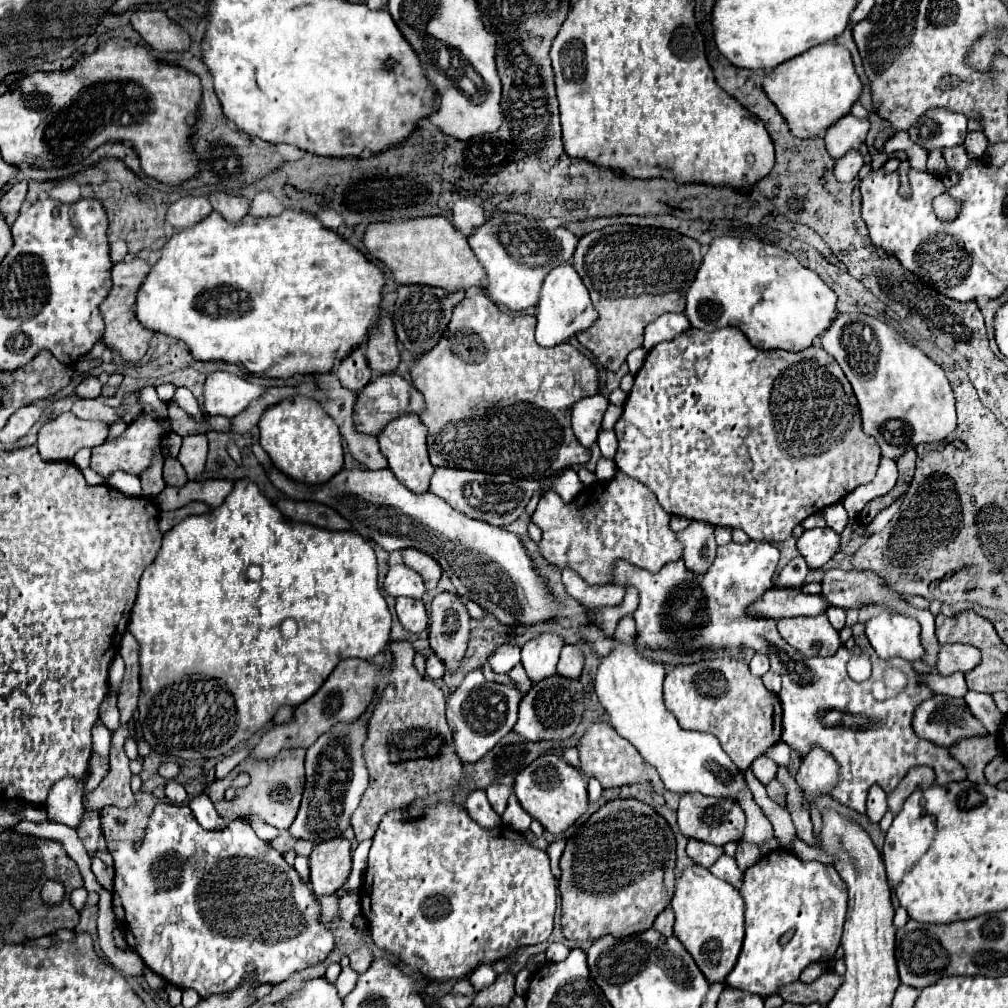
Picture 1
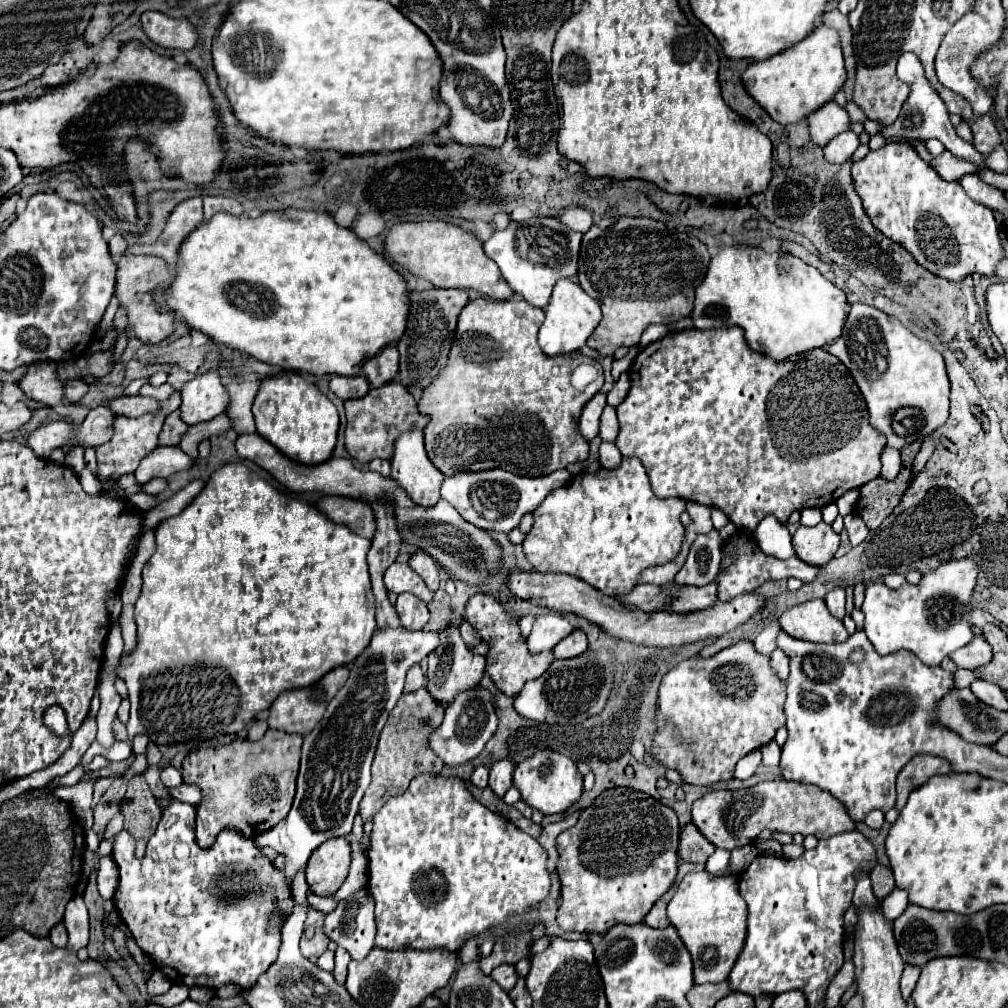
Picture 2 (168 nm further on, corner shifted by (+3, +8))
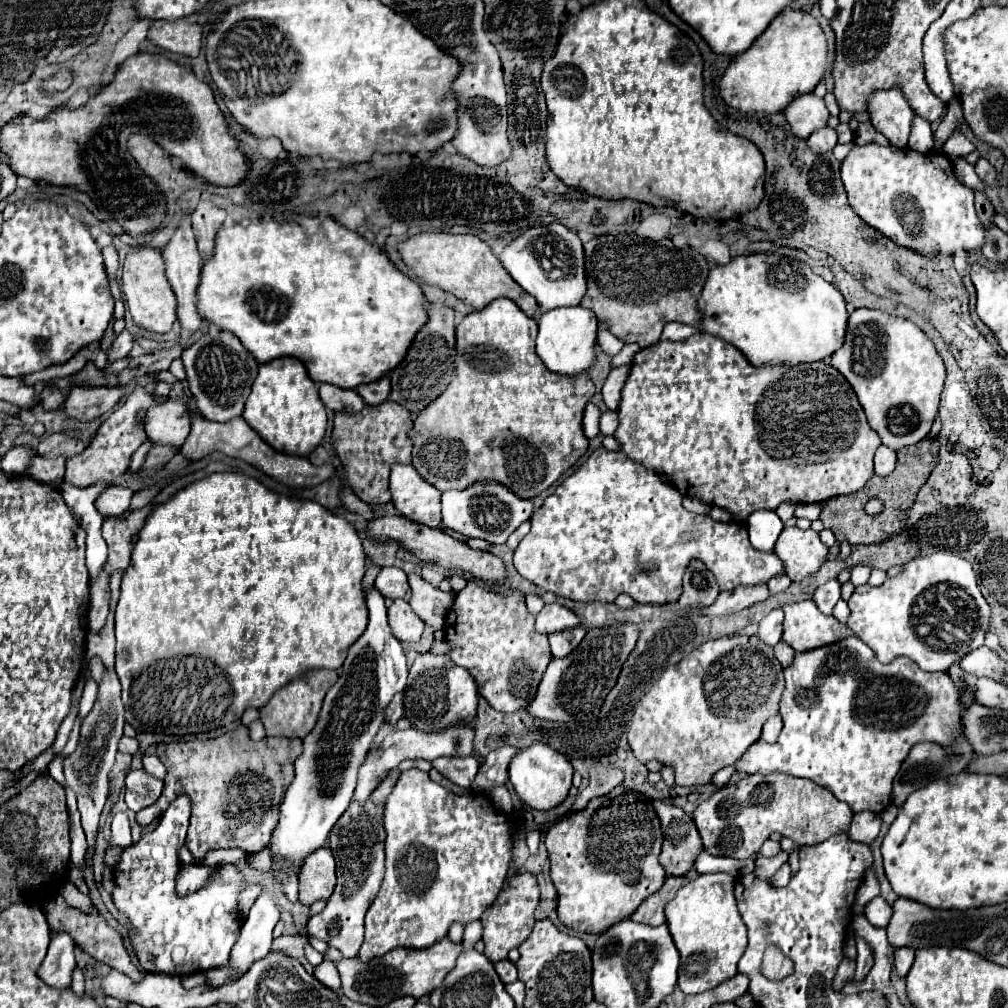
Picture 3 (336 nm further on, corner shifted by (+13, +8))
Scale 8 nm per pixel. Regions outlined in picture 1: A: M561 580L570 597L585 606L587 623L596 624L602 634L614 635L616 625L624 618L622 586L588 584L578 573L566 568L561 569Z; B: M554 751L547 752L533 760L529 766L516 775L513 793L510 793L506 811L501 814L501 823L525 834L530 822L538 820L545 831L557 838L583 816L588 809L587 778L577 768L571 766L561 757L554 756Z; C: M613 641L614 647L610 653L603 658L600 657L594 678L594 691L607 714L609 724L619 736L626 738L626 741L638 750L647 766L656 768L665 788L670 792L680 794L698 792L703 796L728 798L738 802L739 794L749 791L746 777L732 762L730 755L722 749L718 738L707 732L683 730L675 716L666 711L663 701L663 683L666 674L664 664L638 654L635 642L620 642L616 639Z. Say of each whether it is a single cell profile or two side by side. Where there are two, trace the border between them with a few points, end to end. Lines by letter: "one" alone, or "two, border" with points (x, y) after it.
A: two, border (620, 605), (597, 606), (586, 610)
B: two, border (513, 792), (521, 807), (532, 819)
C: one

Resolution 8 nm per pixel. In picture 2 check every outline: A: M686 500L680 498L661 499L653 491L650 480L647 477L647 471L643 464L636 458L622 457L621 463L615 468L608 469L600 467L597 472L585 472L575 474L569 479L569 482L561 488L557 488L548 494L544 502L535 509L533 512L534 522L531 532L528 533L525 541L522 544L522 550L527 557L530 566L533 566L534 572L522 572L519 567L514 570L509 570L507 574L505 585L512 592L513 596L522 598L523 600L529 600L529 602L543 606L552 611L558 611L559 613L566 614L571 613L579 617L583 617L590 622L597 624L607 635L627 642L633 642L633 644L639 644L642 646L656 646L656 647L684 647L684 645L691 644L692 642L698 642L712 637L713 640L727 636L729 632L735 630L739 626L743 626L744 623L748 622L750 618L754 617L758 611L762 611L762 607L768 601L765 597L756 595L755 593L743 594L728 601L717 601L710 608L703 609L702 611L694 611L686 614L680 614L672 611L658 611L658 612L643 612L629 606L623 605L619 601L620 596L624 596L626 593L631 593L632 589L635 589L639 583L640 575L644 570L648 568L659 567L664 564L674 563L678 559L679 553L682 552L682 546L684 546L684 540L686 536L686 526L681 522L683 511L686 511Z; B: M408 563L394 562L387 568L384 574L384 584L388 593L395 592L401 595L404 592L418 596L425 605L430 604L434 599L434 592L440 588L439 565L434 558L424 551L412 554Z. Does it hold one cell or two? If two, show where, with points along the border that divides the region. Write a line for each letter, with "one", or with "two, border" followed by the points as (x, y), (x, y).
A: two, border (534, 571), (564, 572), (575, 575), (618, 600)
B: two, border (408, 562), (408, 565), (433, 593)

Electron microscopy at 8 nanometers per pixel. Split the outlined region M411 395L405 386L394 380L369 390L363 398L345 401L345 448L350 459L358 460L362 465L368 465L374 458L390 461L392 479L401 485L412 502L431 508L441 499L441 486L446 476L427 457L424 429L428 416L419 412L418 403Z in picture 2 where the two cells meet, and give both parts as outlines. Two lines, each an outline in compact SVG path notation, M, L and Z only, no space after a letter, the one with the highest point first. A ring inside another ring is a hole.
M394 380L380 388L369 390L367 395L357 400L345 401L347 428L345 429L345 448L351 458L360 464L368 465L374 458L391 461L394 444L400 434L418 429L424 431L428 416L418 410L418 403L412 394L398 380Z
M410 429L410 431L400 434L394 444L392 452L391 477L397 481L410 496L413 503L423 508L434 507L441 499L441 486L446 476L435 468L435 465L427 457L424 444L424 431Z

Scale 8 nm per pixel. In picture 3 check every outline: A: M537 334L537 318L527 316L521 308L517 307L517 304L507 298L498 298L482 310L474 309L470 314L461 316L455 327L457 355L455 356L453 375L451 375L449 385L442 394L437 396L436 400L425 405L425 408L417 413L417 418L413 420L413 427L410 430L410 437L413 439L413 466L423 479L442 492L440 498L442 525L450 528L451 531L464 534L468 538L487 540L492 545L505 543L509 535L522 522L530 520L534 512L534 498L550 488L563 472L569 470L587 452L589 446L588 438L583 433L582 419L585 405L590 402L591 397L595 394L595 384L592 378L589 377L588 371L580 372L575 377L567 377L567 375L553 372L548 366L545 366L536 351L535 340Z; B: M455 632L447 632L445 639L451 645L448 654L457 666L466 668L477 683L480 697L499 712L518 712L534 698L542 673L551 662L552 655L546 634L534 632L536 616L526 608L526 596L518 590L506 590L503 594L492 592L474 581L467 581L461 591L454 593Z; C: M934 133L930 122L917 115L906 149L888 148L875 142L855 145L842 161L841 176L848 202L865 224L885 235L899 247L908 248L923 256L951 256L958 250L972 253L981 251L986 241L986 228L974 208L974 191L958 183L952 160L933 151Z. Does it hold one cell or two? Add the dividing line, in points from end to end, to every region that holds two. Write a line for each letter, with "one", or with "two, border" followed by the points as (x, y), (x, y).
A: two, border (442, 492), (447, 489), (464, 487), (477, 480), (497, 479), (519, 495), (533, 498)
B: one
C: two, border (907, 148), (919, 152), (932, 151)

